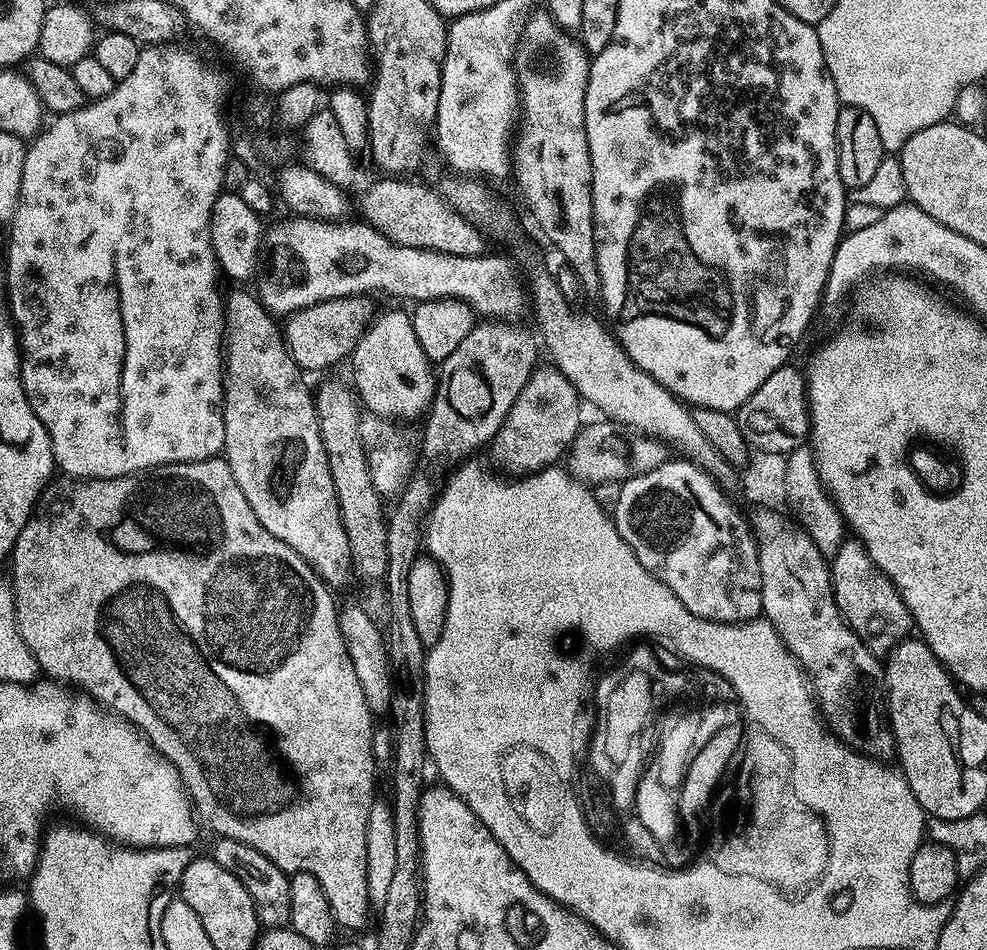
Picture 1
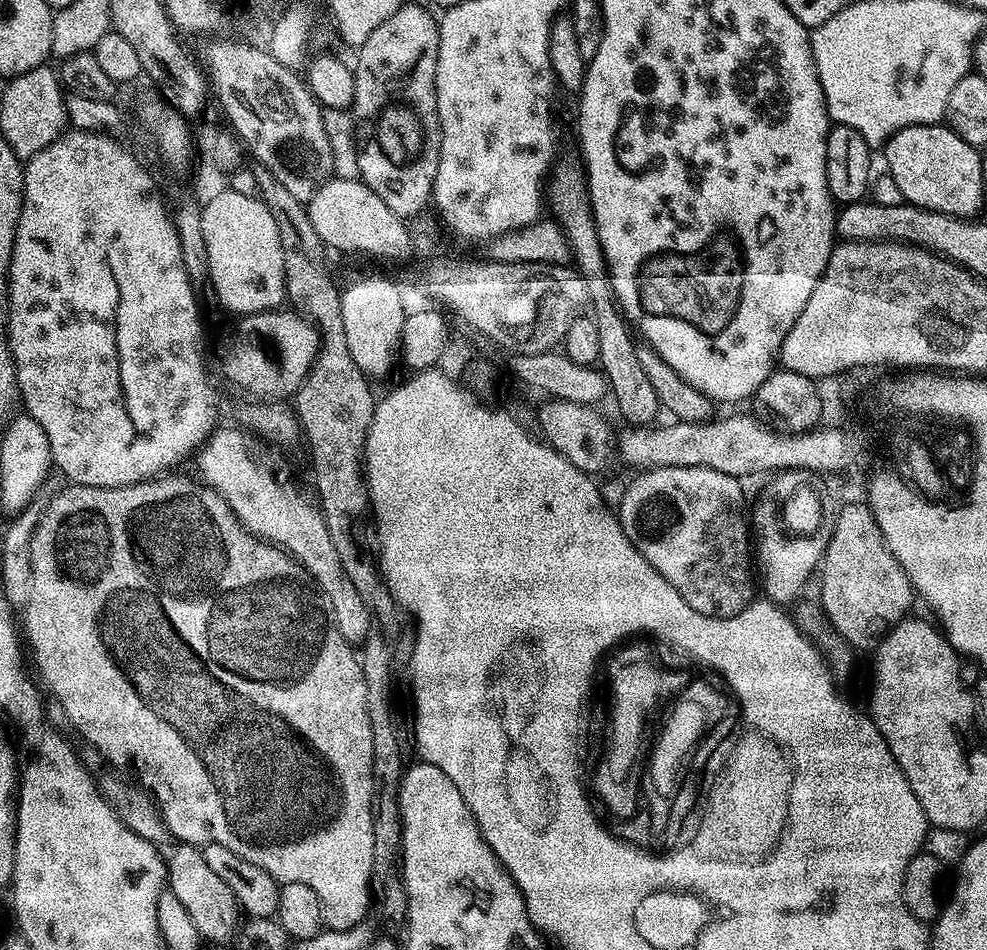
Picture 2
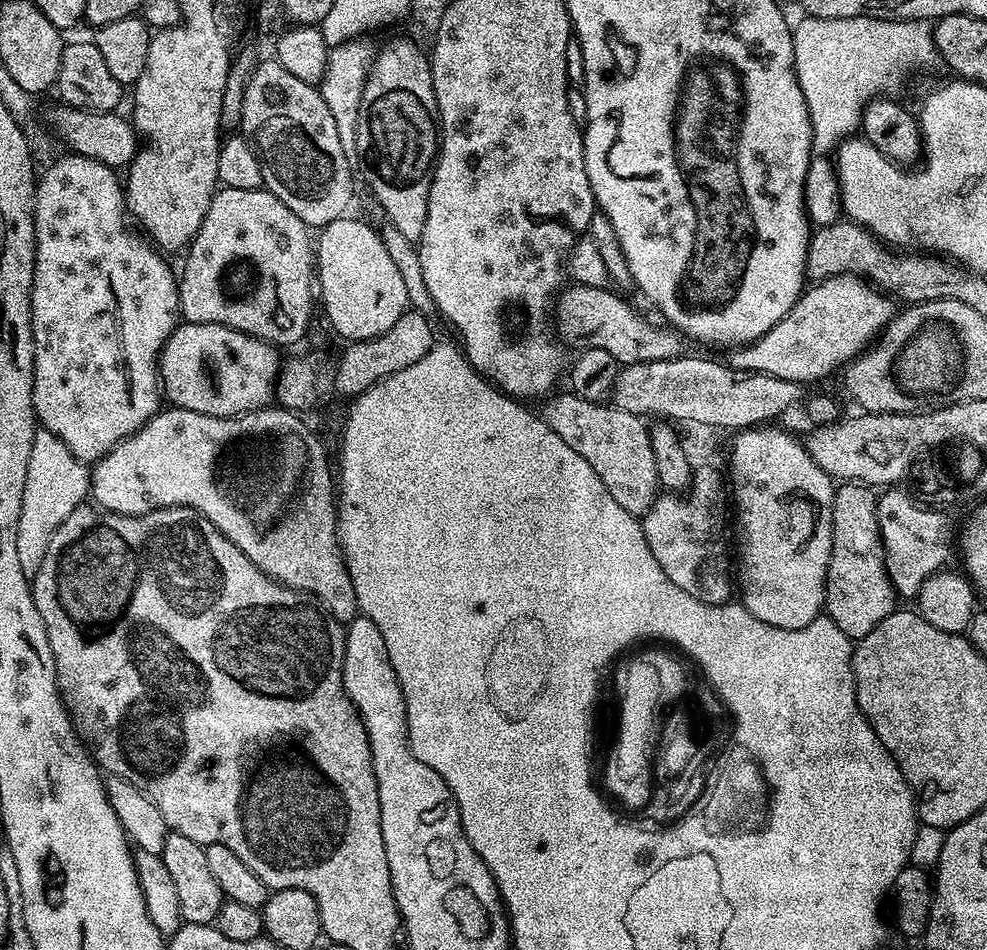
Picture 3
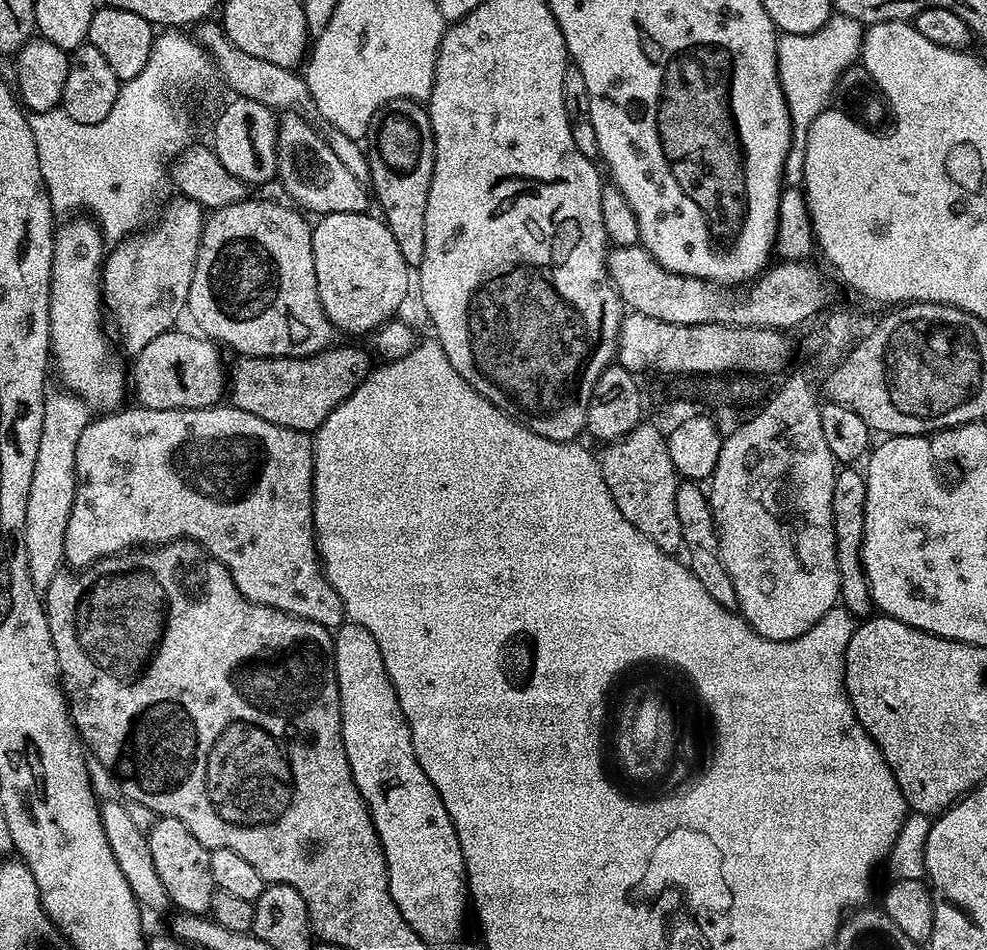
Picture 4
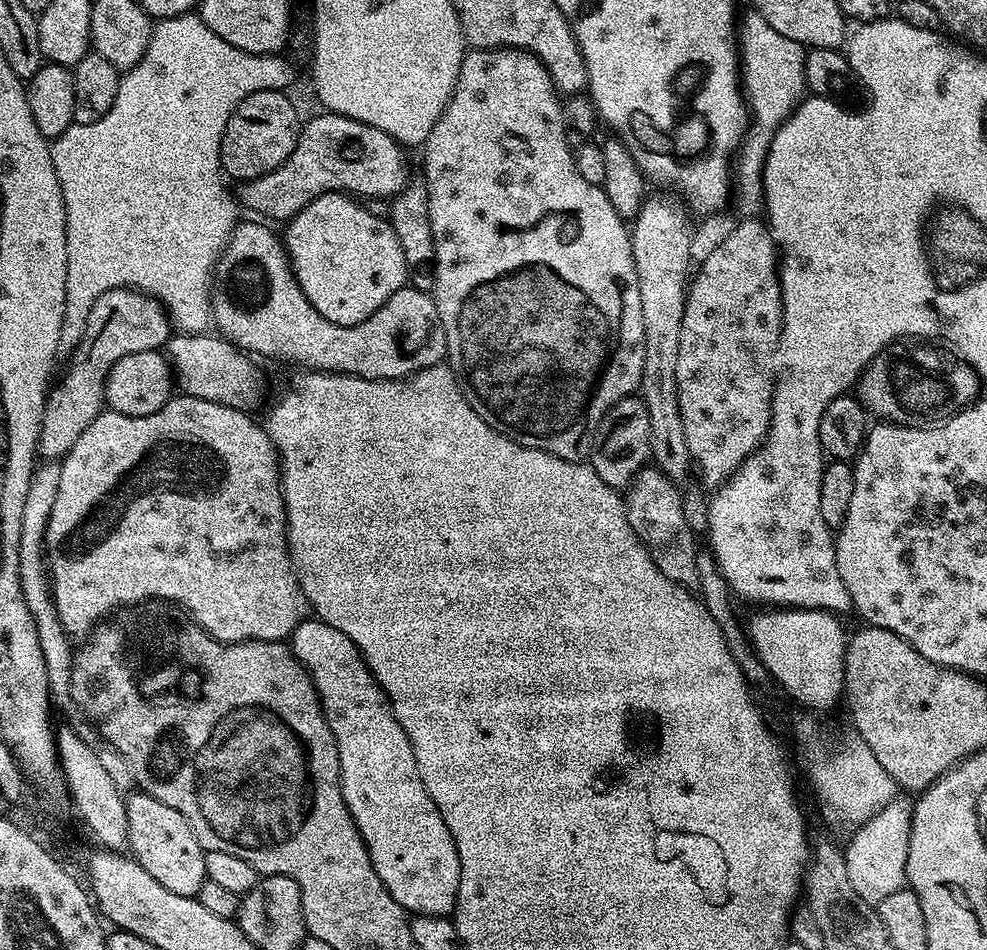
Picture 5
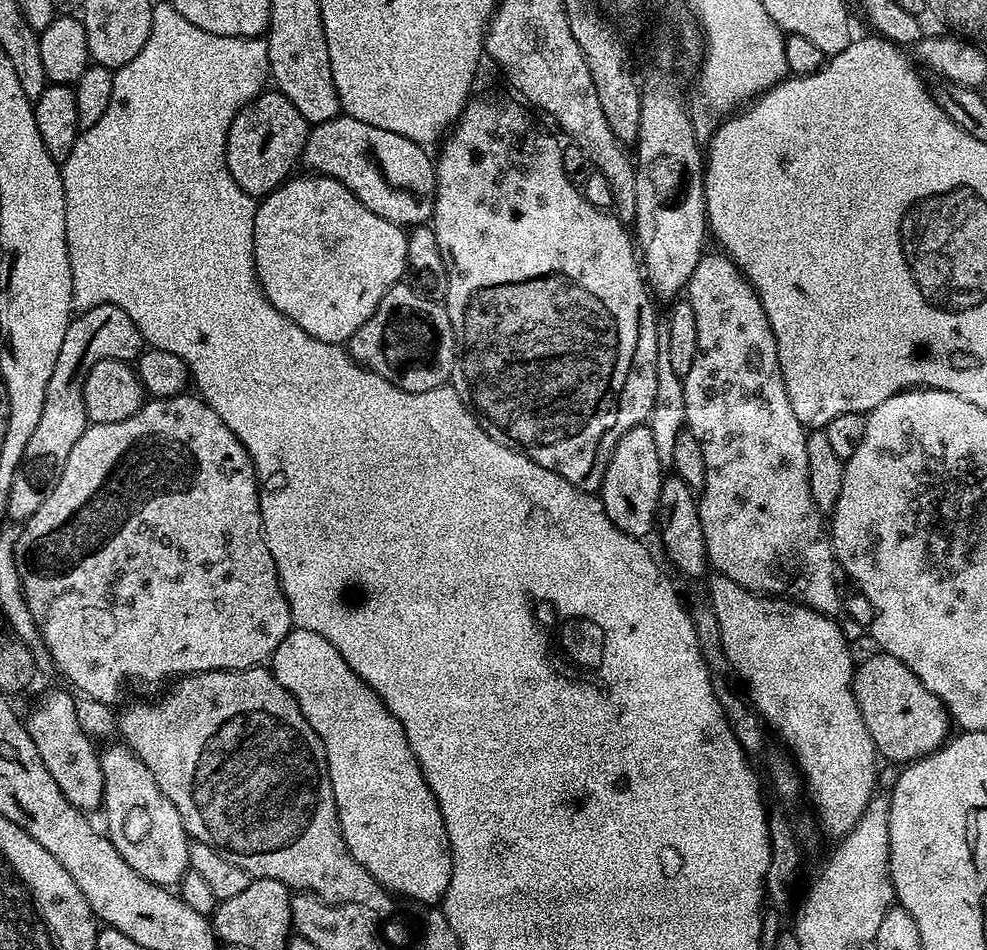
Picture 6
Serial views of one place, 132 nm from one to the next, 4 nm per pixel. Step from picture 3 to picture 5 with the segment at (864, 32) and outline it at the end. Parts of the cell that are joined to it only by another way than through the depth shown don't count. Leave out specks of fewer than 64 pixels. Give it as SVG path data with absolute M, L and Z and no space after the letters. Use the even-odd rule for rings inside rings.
M748 10L738 24L738 51L742 61L742 95L750 113L750 131L734 156L730 196L732 208L738 212L739 219L755 220L763 207L760 195L763 162L768 155L772 135L806 96L806 49L804 45L778 34L762 14Z

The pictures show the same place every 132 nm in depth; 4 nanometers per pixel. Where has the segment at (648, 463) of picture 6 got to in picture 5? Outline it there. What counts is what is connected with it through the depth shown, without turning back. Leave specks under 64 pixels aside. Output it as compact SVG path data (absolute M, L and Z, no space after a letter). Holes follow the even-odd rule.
M636 394L627 396L624 400L619 400L594 429L590 453L592 469L598 474L598 478L602 478L602 482L606 482L606 486L624 490L646 467L651 455L650 418L643 399Z

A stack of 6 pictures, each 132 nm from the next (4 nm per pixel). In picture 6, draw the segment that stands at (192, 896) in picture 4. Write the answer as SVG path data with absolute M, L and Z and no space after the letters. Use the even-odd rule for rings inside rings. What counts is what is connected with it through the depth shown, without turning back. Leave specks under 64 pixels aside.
M117 742L113 748L101 751L99 757L104 779L102 811L108 823L108 839L118 854L126 858L128 865L142 874L142 878L161 886L179 885L182 877L190 871L190 837L174 802L158 790L158 782L154 782L154 774L150 774L146 762L139 760L136 753L123 743Z

